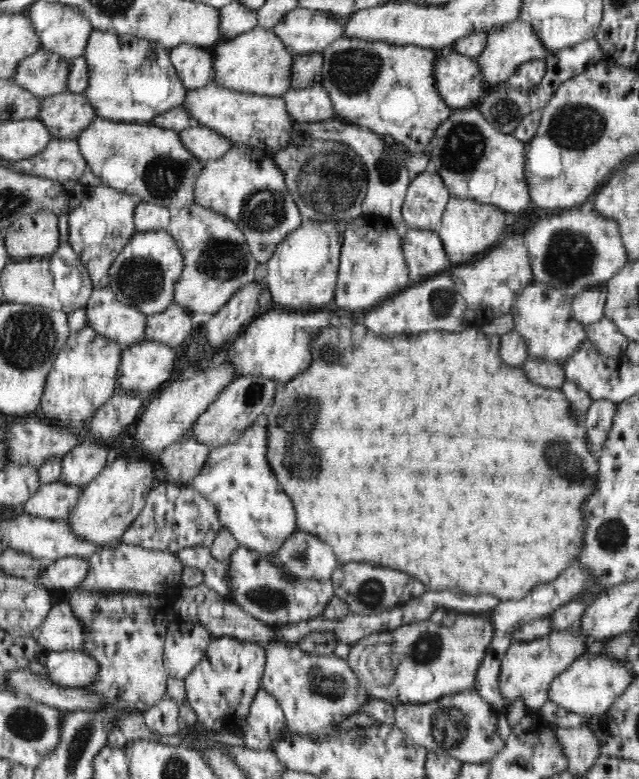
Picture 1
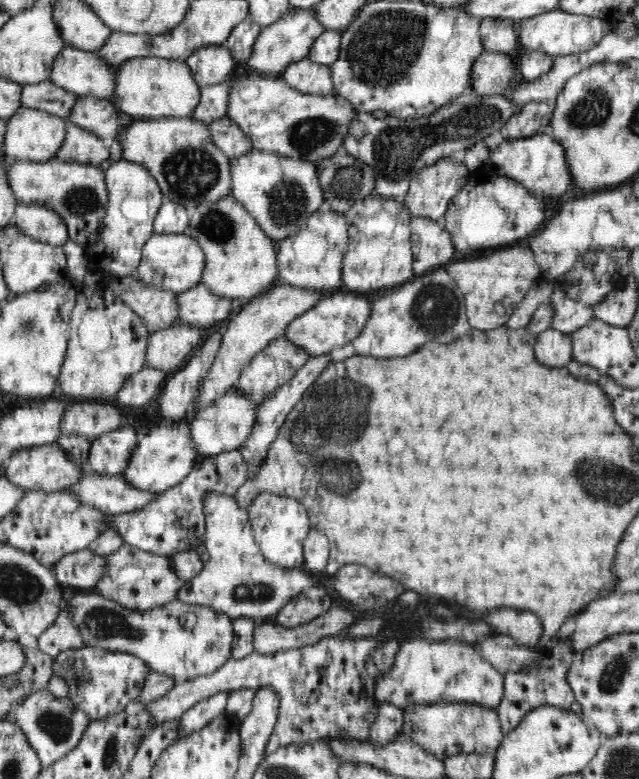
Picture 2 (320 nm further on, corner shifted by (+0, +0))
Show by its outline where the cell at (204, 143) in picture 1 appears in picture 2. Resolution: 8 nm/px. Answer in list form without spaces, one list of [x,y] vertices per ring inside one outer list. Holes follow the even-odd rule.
[[[228,118],[212,121],[208,129],[214,144],[229,159],[244,156],[244,153],[253,148],[252,139],[248,138],[248,135]]]

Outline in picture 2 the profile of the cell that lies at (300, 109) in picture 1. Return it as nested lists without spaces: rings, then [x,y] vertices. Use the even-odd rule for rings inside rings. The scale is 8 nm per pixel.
[[[308,58],[288,67],[283,79],[301,95],[323,98],[335,94],[329,66],[312,63]]]

